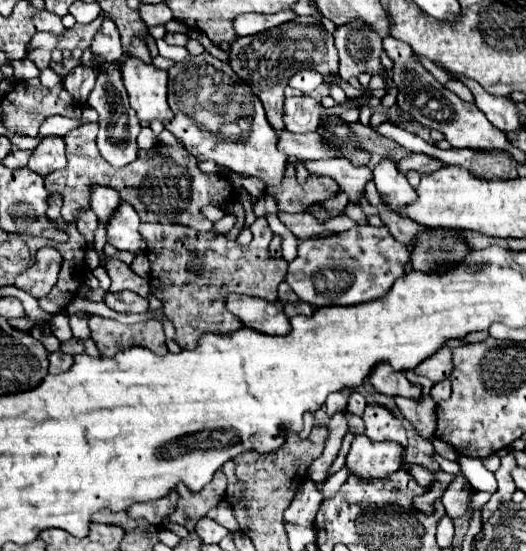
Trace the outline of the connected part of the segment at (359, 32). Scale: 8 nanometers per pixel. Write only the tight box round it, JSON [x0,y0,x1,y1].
[335,21,387,81]

